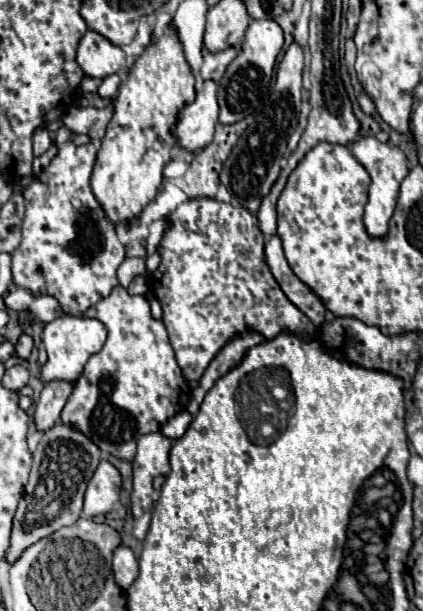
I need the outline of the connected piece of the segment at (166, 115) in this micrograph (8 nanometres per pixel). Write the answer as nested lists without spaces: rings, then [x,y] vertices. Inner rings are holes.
[[[167,25],[163,35],[153,37],[151,43],[143,49],[143,53],[133,63],[127,79],[121,83],[119,93],[113,99],[113,117],[107,125],[105,137],[101,139],[101,149],[97,151],[97,163],[91,175],[91,189],[113,223],[123,223],[139,217],[145,205],[151,203],[159,193],[163,181],[161,171],[169,163],[169,155],[175,145],[171,125],[175,123],[181,107],[191,103],[193,99],[195,99],[195,75],[191,67],[187,67],[187,59],[183,59],[183,47],[179,47],[179,39],[175,39],[175,27]]]

